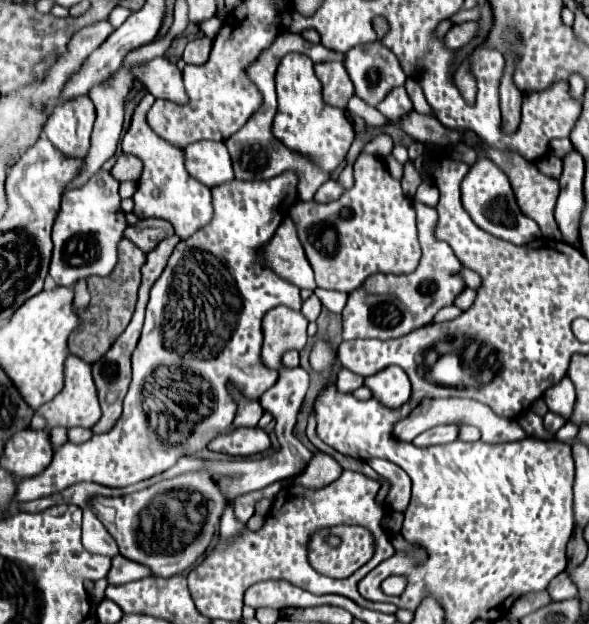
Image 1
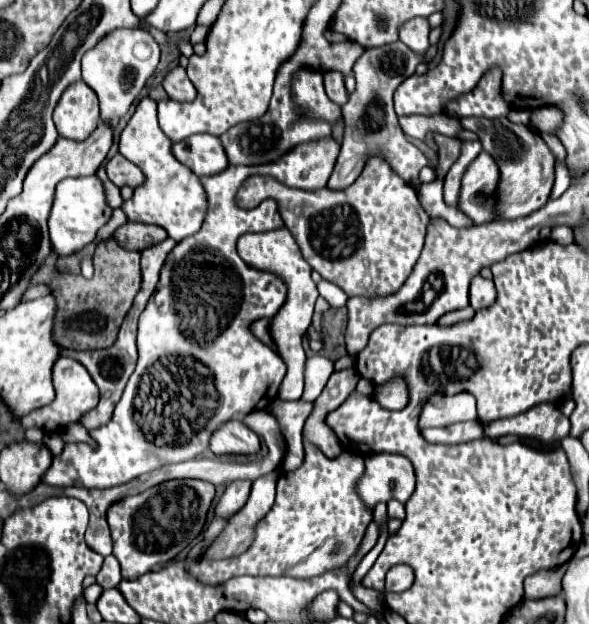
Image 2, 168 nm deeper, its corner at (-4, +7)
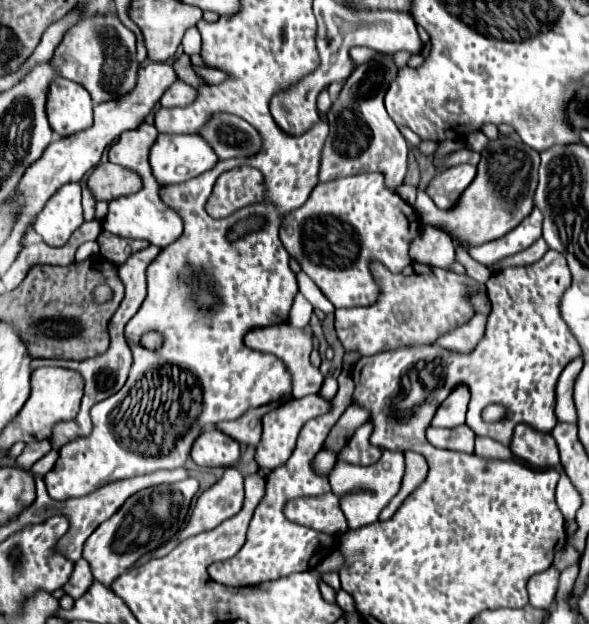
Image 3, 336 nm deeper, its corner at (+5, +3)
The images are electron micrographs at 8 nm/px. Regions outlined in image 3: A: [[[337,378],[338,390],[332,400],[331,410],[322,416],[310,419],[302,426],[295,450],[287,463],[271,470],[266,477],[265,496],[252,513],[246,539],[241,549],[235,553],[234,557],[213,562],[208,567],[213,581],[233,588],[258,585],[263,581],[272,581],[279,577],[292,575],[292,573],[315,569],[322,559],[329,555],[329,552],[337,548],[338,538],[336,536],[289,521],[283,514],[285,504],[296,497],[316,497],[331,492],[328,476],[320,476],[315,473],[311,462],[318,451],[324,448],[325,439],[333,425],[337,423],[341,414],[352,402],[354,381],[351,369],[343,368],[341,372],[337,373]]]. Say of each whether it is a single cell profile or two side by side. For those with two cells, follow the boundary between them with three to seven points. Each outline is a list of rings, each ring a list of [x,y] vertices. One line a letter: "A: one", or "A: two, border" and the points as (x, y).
A: one

